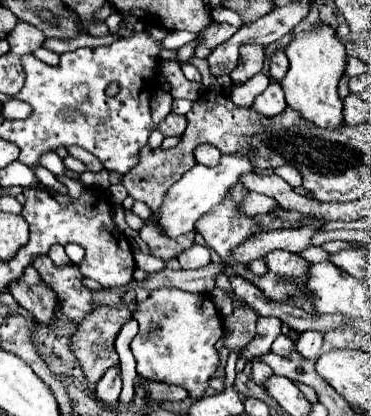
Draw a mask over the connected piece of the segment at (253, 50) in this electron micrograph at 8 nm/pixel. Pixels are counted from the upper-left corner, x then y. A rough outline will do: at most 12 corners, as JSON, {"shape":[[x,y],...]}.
{"shape":[[241,46],[239,64],[231,72],[239,86],[261,72],[265,46]]}

